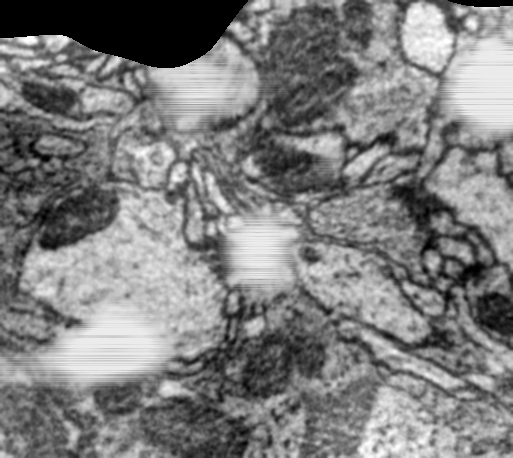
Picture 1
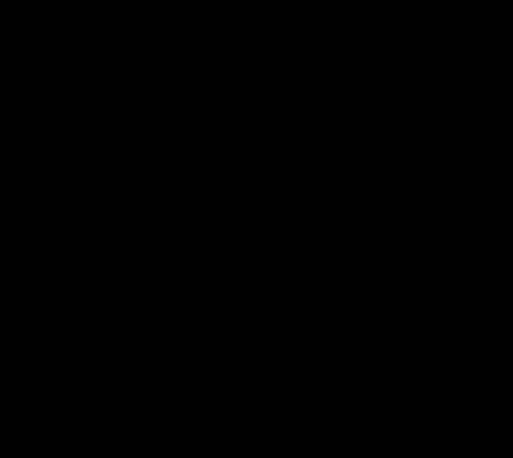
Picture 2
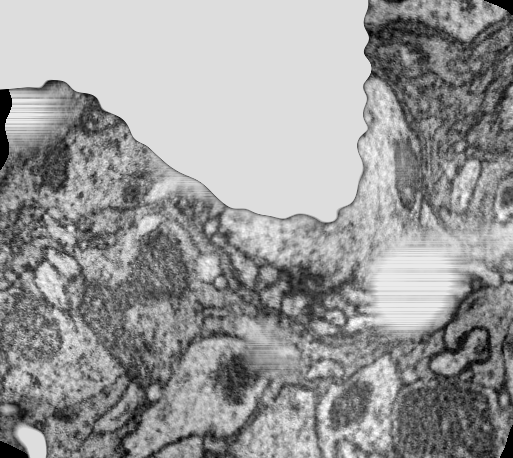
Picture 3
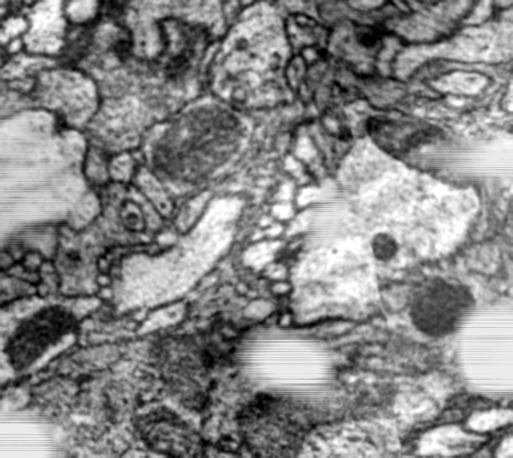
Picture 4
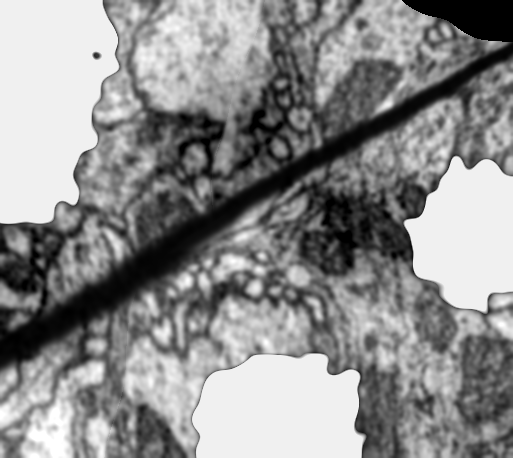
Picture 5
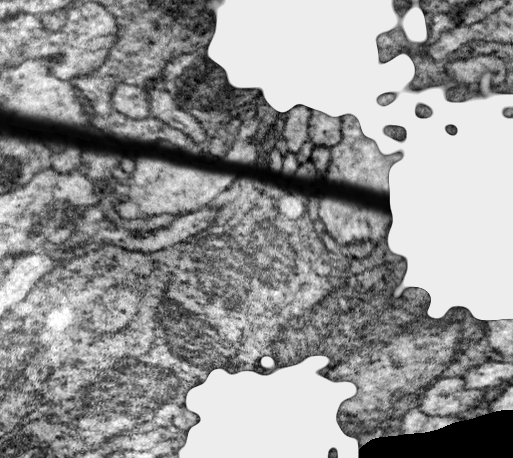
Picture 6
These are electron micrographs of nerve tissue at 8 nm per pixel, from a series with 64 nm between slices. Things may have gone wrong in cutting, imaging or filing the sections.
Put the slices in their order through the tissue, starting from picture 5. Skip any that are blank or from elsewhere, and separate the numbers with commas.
5, 4, 6, 1, 3

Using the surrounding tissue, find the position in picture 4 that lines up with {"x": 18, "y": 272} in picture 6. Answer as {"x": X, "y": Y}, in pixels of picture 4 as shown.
{"x": 17, "y": 385}

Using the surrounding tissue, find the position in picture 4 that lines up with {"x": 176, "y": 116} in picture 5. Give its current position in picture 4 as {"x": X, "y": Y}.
{"x": 98, "y": 150}

